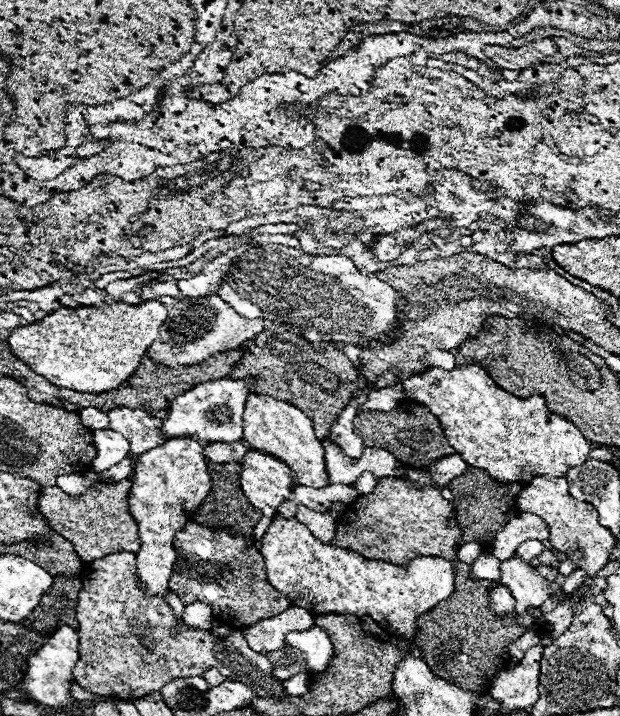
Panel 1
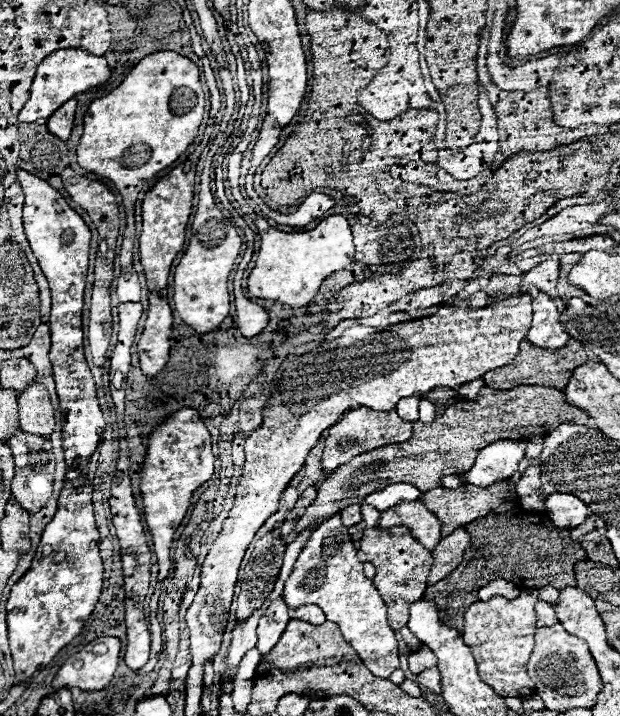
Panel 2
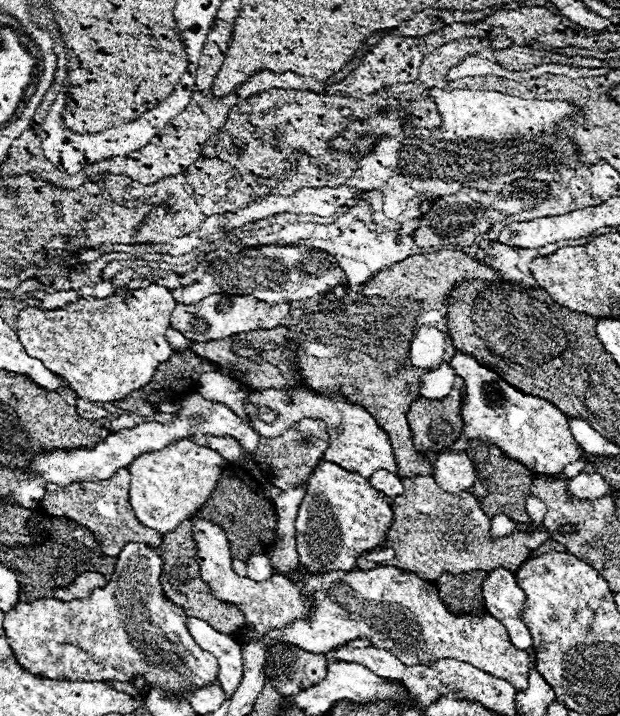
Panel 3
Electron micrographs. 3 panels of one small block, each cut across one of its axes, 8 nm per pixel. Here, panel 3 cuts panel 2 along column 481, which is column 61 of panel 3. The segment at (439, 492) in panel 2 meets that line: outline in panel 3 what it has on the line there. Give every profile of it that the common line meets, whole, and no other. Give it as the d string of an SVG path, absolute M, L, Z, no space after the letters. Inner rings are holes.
M126 468L116 472L116 476L100 482L74 482L64 488L48 484L44 498L40 500L40 508L50 516L76 520L78 524L86 526L98 540L100 552L104 552L104 556L116 558L128 542L144 542L148 546L160 546L162 536L158 532L152 532L150 528L142 528L140 522L136 520L128 498L128 488L130 488L130 472Z

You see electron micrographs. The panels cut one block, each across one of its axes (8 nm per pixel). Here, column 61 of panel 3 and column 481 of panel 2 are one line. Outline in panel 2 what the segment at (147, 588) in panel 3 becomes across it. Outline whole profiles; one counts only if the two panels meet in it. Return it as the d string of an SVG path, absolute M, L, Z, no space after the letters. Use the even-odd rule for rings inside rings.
M538 590L522 592L514 600L504 600L502 596L496 596L484 602L478 600L474 606L468 608L464 616L462 638L472 648L472 654L478 664L478 674L500 696L528 698L530 694L534 694L534 682L526 674L526 664L534 646L536 602Z

